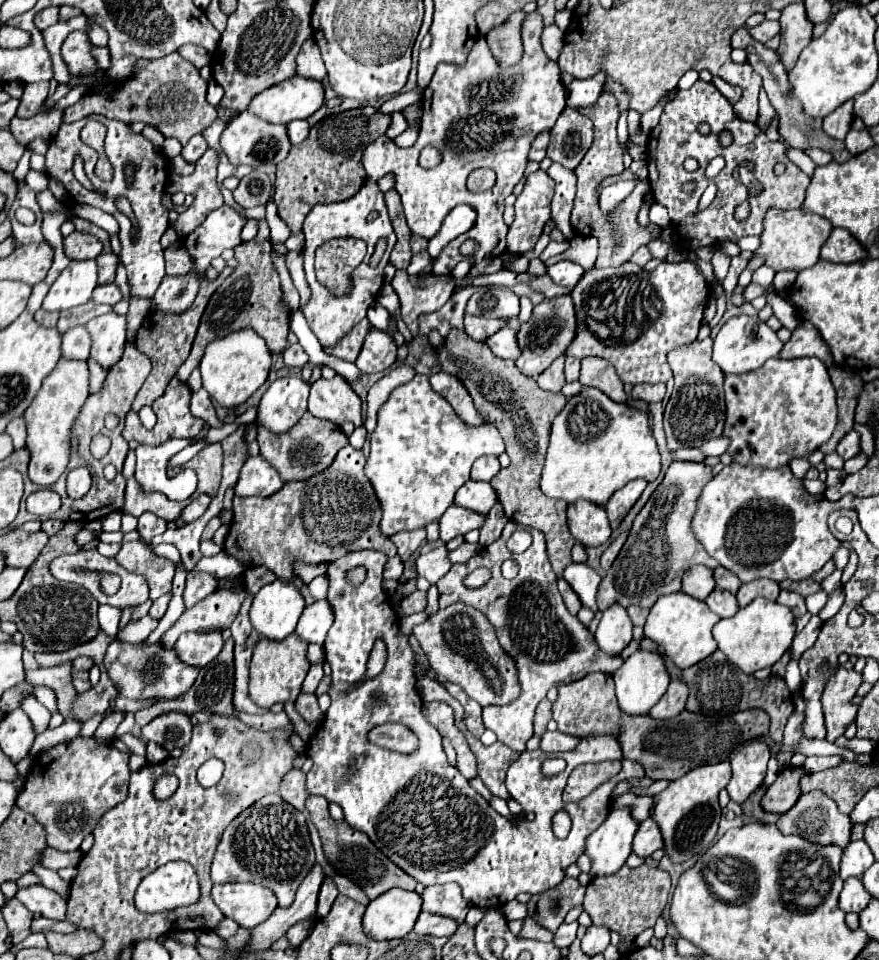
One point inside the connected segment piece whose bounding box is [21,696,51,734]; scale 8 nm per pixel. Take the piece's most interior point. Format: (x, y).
(37, 712)

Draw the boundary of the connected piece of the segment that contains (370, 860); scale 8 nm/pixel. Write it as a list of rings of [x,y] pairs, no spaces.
[[[311,796],[307,800],[307,810],[311,814],[311,822],[317,826],[321,840],[323,840],[323,848],[325,854],[329,858],[329,862],[337,868],[337,872],[341,872],[343,876],[351,878],[355,884],[359,884],[367,896],[373,900],[379,894],[399,886],[403,890],[415,890],[417,882],[405,874],[399,866],[395,866],[377,846],[373,846],[373,842],[369,840],[367,834],[351,828],[345,820],[333,820],[329,814],[329,802],[323,800],[323,796]]]

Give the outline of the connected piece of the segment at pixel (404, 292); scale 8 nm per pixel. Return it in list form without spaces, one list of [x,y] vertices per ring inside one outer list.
[[[397,270],[391,286],[395,288],[401,304],[401,314],[403,322],[409,326],[411,332],[417,334],[417,316],[423,312],[435,312],[439,310],[453,294],[455,284],[451,280],[441,280],[437,284],[419,288],[409,282],[407,270]]]

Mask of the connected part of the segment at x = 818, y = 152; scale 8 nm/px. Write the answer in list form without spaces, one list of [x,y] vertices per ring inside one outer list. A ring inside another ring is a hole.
[[[807,148],[805,154],[807,154],[807,156],[809,156],[817,166],[825,165],[829,160],[833,159],[829,152],[825,152],[819,148]],[[811,152],[813,152],[813,154],[811,154]]]

